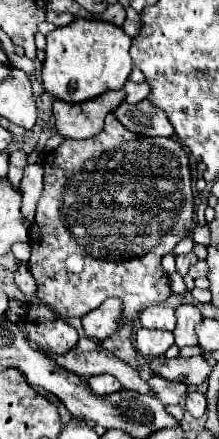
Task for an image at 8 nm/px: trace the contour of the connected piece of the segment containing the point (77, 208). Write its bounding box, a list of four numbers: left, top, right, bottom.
[29,113,193,323]

